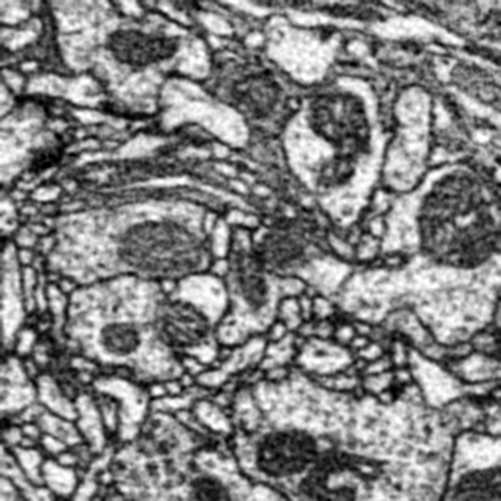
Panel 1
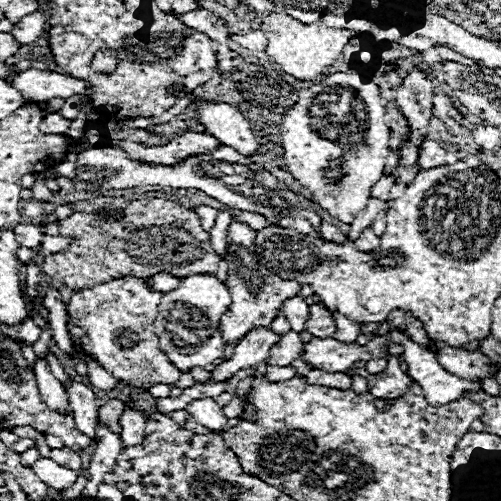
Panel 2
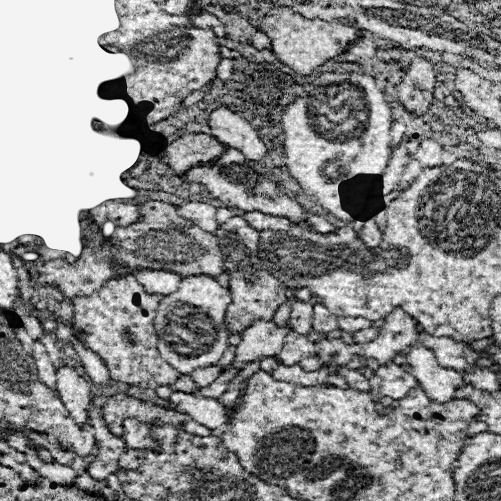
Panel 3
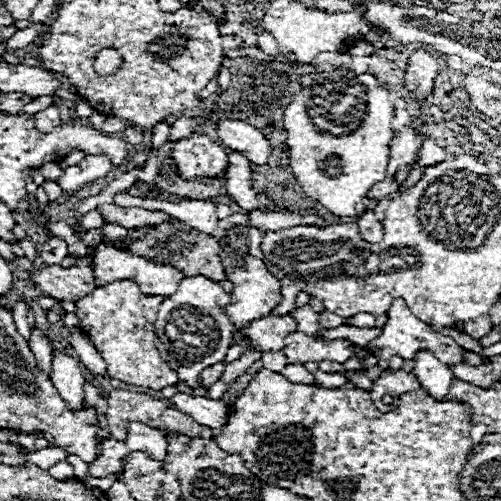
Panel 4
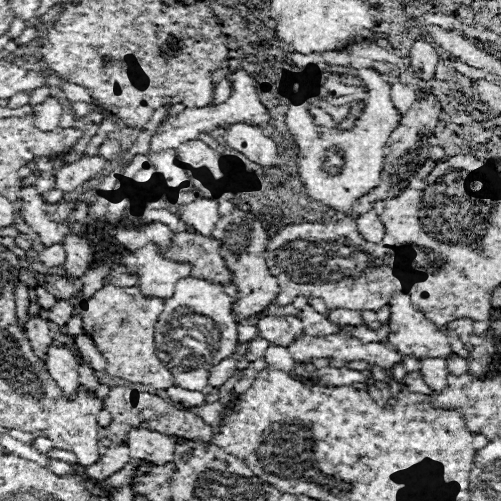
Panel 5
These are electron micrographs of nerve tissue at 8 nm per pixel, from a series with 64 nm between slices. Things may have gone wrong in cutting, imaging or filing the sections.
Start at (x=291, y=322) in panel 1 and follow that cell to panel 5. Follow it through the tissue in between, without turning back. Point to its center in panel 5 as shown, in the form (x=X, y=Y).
(x=317, y=325)

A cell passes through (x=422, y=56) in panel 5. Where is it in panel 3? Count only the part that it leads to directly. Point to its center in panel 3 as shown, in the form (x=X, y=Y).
(x=417, y=88)

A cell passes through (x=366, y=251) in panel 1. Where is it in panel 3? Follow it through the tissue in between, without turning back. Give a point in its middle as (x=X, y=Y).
(x=371, y=235)

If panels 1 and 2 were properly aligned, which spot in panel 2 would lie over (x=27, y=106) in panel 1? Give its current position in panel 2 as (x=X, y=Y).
(x=27, y=106)

